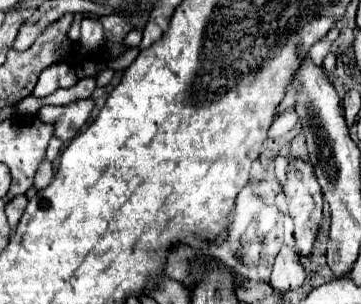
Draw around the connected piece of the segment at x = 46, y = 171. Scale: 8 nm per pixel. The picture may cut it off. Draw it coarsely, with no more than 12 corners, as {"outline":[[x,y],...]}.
{"outline":[[43,159],[35,187],[43,189],[53,179],[51,161]]}

